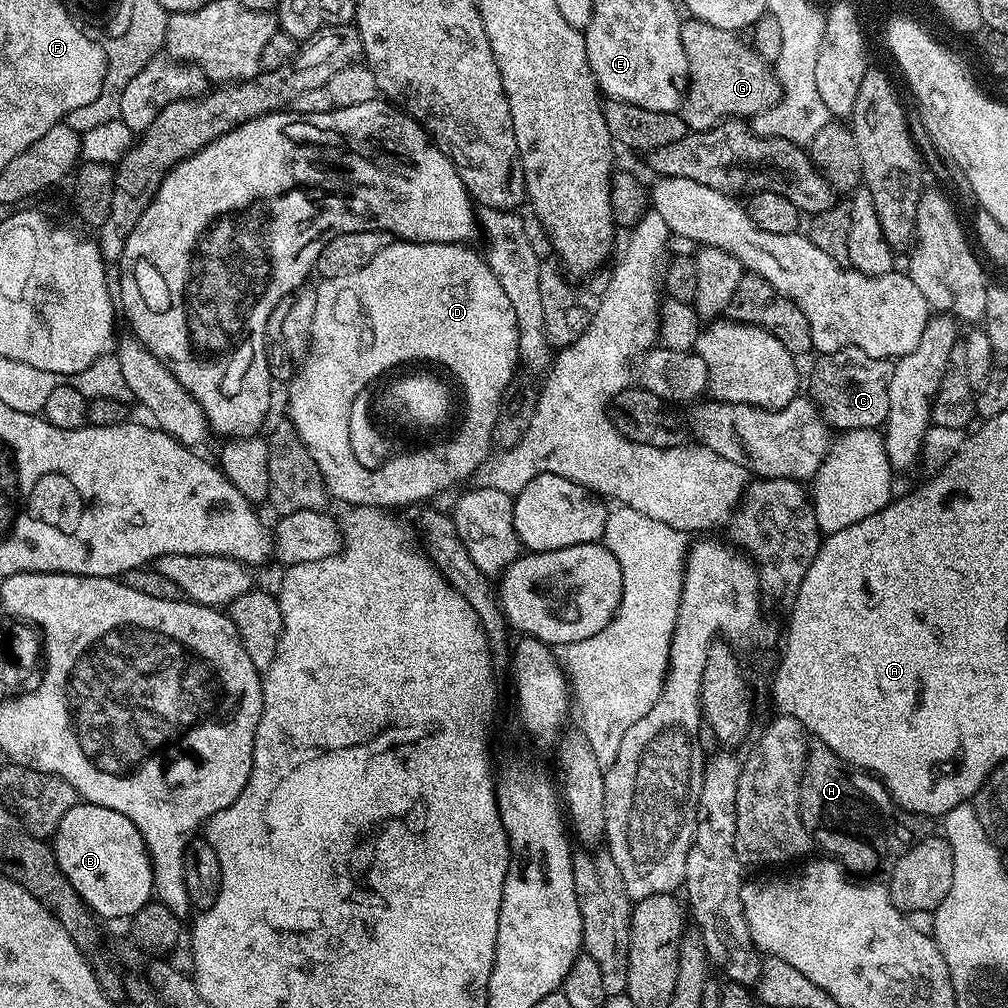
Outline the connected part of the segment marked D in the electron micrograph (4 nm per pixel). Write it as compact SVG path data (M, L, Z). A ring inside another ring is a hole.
M396 240L396 241L395 241L395 242L394 242L394 243L393 243L393 244L391 244L391 245L390 245L390 246L386 246L386 250L382 250L382 251L380 251L380 253L379 253L379 254L377 254L377 255L376 255L376 257L375 257L375 258L370 258L370 262L366 262L366 266L365 266L365 267L364 267L364 268L359 268L359 269L358 269L358 270L354 270L354 271L353 271L353 272L351 272L351 273L350 273L350 274L342 274L342 275L341 275L341 276L339 276L339 277L338 277L338 278L330 278L330 279L329 279L329 280L325 280L325 279L321 279L321 280L320 280L320 281L319 281L319 283L320 283L320 284L318 284L318 287L317 287L317 288L316 288L316 297L317 297L317 298L318 298L318 307L316 307L316 308L315 308L315 309L314 309L314 326L313 326L313 327L312 327L312 346L311 346L311 349L310 349L310 351L309 351L309 353L308 353L308 355L307 355L307 356L305 356L305 357L304 357L304 359L303 359L303 361L302 361L302 363L301 363L301 364L300 364L300 365L299 365L299 368L298 368L298 371L297 371L297 372L296 372L296 373L295 373L295 375L293 375L293 377L292 377L292 379L291 379L291 381L290 381L290 383L289 383L289 384L288 384L288 385L287 385L287 388L286 388L286 391L288 391L288 412L286 412L286 416L287 416L287 419L289 419L289 420L291 420L291 422L292 422L292 425L293 425L293 426L294 426L294 430L298 430L298 438L302 438L302 442L303 442L303 443L304 443L304 445L305 445L305 446L306 446L306 450L310 450L310 458L314 458L314 462L318 462L318 470L322 470L322 478L323 478L323 479L324 479L324 481L325 481L325 482L326 482L326 486L327 486L327 487L328 487L328 494L329 494L329 497L331 497L331 499L332 499L332 500L333 500L333 501L336 501L336 500L341 500L341 502L342 502L342 503L344 503L344 506L359 506L359 505L361 505L361 504L366 504L366 505L370 505L370 506L371 506L371 507L372 507L372 508L383 508L383 509L385 509L385 510L397 510L397 509L396 509L396 508L400 508L400 507L402 507L402 506L403 506L403 504L420 504L420 503L421 503L421 504L420 504L420 505L423 505L423 504L424 504L424 503L425 503L425 502L428 502L428 501L424 501L424 502L423 502L423 500L428 500L428 499L430 499L430 498L431 498L431 496L436 496L436 495L438 495L438 494L439 494L439 492L444 492L444 491L446 491L446 490L447 490L447 488L452 488L452 487L454 487L454 486L455 486L455 484L460 484L460 483L462 483L462 482L463 482L463 480L464 480L464 479L466 479L466 478L467 478L467 476L468 476L468 479L469 479L469 478L472 478L472 477L475 477L475 474L476 474L476 472L477 472L477 471L478 471L478 469L479 469L479 468L480 468L480 466L481 466L481 464L483 464L483 463L484 463L484 461L485 461L485 460L487 460L487 459L488 459L488 457L489 457L489 455L490 455L490 453L491 453L491 452L492 452L492 451L493 451L493 448L494 448L494 445L493 445L493 443L492 443L492 435L493 435L493 434L494 434L494 422L498 422L498 410L499 410L499 409L500 409L500 403L501 403L501 402L502 402L502 401L504 401L504 397L505 397L505 395L506 395L506 393L507 393L507 391L508 391L508 389L509 389L509 387L510 387L510 385L511 385L511 384L512 384L512 383L513 383L513 380L512 380L512 375L514 375L514 374L515 374L515 372L518 372L518 365L519 365L519 363L520 363L520 351L519 351L519 350L518 350L518 326L517 326L517 325L516 325L516 319L515 319L515 318L514 318L514 306L510 306L510 298L506 298L506 290L502 290L502 285L500 285L500 284L499 284L499 282L498 282L498 278L494 278L494 270L490 270L490 266L489 266L489 265L488 265L488 262L487 262L487 260L485 260L485 259L484 259L484 257L483 257L483 255L481 255L481 253L480 253L480 252L479 252L479 251L477 251L477 249L476 249L476 252L475 252L475 250L474 250L474 249L472 249L472 246L469 246L469 245L468 245L468 244L443 244L443 243L442 243L442 242L422 242L422 243L421 243L421 244L419 244L419 243L418 243L418 242L410 242L410 241L409 241L409 240ZM372 384L373 384L373 386L374 386L374 387L376 387L376 396L377 396L377 398L378 398L378 399L380 399L380 400L376 400L376 401L372 401L372 400L367 400L367 398L366 398L366 397L364 397L364 396L360 396L360 395L362 395L362 394L363 394L363 392L368 392L368 391L370 391L370 390L371 390L371 388L372 388Z

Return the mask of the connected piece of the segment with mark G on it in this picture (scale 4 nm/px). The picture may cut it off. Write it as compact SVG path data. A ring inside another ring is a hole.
M685 19L680 26L682 34L682 50L686 50L688 78L686 95L679 111L680 117L686 122L689 132L704 132L713 128L721 120L729 118L755 118L767 108L773 108L780 101L780 79L775 71L770 70L769 61L763 60L751 43L744 44L737 33L718 30L718 26L702 24L698 20Z

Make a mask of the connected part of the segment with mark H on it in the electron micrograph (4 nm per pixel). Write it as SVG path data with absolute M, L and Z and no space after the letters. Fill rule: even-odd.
M819 742L808 745L808 757L804 763L804 773L800 779L800 817L809 837L825 848L829 857L835 858L849 873L876 872L879 868L891 869L902 854L906 854L915 844L933 835L933 821L917 812L907 812L893 800L888 789L875 776L853 770L840 756Z

